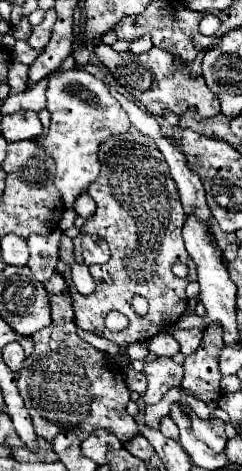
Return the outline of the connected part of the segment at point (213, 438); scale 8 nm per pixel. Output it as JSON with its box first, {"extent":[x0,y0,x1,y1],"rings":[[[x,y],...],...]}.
{"extent":[184,404,226,452],"rings":[[[184,404],[184,410],[190,418],[190,424],[192,424],[192,434],[206,442],[214,452],[224,452],[224,446],[226,446],[226,434],[224,434],[224,422],[222,420],[200,420],[194,410],[190,406]]]}

